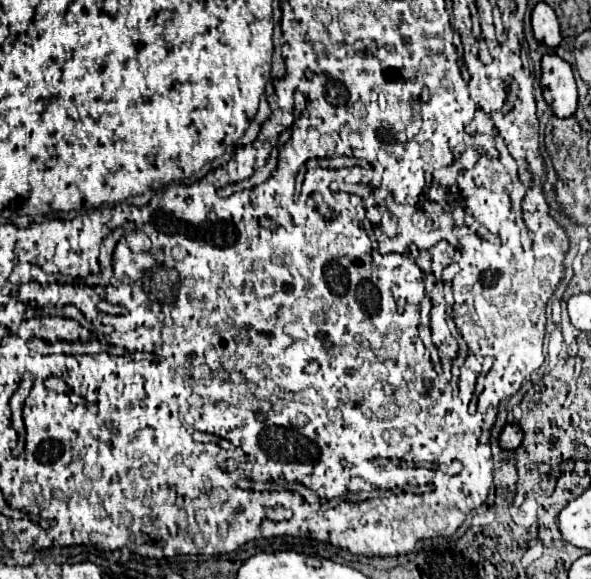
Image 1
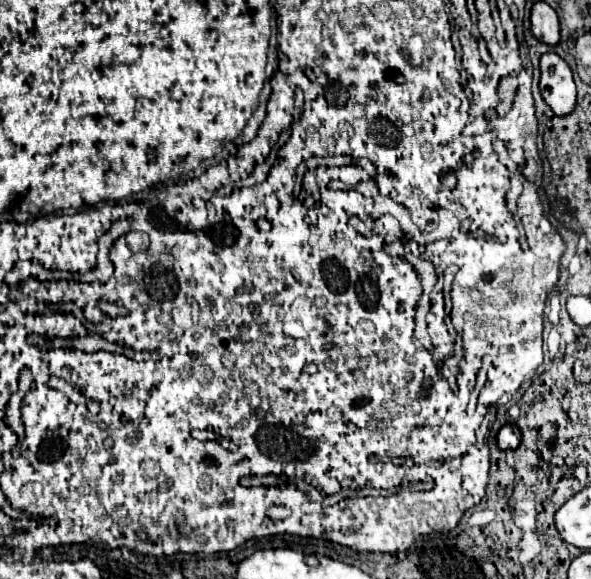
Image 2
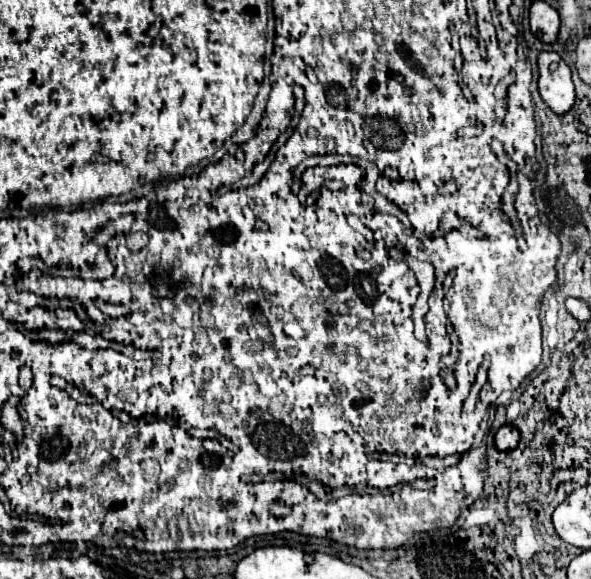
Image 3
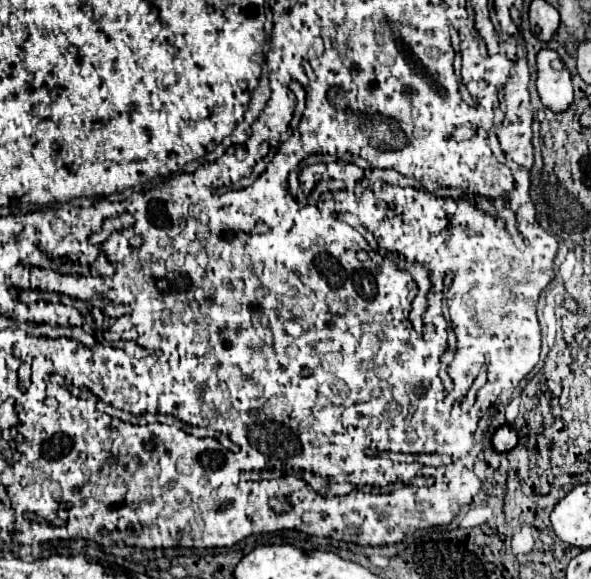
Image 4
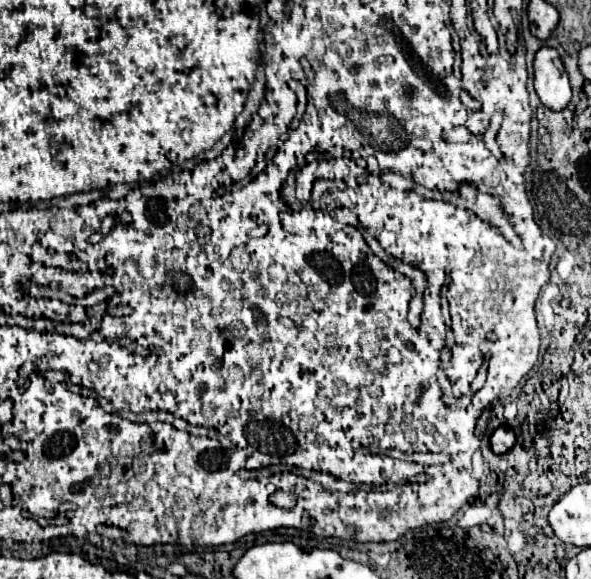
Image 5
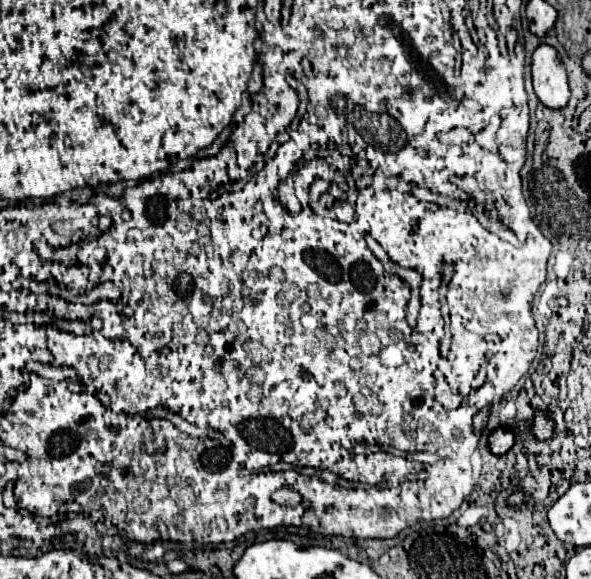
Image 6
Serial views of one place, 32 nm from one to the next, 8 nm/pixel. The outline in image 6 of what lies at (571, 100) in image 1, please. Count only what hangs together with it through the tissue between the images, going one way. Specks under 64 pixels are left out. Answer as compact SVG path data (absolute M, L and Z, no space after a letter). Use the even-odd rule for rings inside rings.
M540 44L532 56L532 82L536 96L544 106L560 110L568 104L568 76L558 58L558 52L548 44Z

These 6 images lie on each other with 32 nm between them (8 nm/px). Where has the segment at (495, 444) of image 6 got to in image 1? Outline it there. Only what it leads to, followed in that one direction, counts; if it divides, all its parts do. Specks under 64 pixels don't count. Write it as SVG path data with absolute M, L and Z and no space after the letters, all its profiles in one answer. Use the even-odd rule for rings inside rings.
M506 424L506 428L500 434L500 446L506 450L516 450L522 444L524 432L518 424Z

